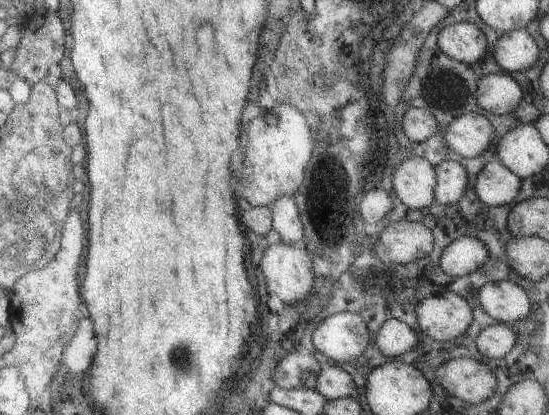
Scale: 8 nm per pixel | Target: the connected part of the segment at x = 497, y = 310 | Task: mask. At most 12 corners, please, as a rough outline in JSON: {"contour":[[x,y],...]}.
{"contour":[[486,282],[470,298],[498,324],[530,316],[524,288]]}

